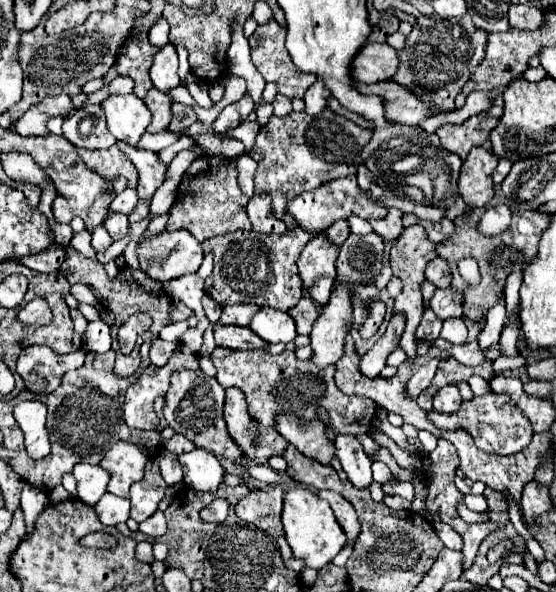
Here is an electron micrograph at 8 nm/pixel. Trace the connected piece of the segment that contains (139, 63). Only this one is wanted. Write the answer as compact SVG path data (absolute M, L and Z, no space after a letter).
M136 28L136 44L124 44L120 48L120 54L116 54L116 72L120 76L130 76L136 84L134 94L138 98L144 98L146 92L152 88L148 70L152 66L154 54L160 50L158 46L152 46L148 40L148 34L144 28Z

